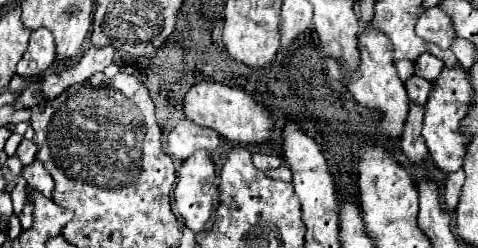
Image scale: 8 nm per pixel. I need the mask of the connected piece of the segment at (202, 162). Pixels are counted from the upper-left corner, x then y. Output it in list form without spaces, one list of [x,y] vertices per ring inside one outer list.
[[[199,150],[197,154],[189,156],[179,170],[179,182],[175,186],[175,204],[179,214],[183,216],[185,226],[193,232],[201,232],[213,224],[213,210],[217,206],[217,184],[215,184],[215,166],[209,152]]]

